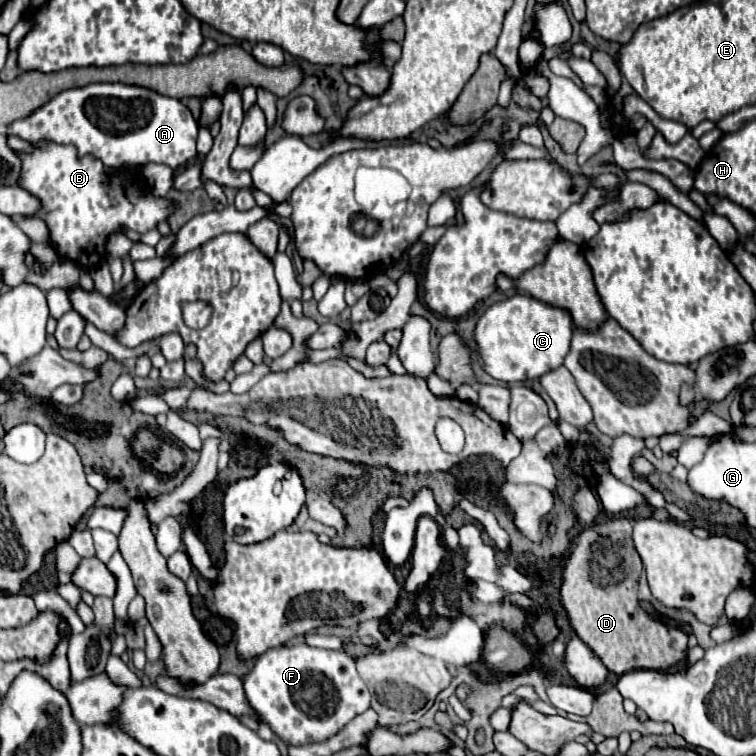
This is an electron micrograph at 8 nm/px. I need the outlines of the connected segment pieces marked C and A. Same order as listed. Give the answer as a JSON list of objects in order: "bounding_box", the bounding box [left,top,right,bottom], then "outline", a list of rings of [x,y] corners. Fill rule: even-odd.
[{"bounding_box":[474,295,572,383],"outline":[[[514,295],[506,301],[494,303],[484,311],[474,327],[474,339],[484,371],[502,383],[524,383],[558,369],[570,351],[572,339],[570,313],[546,305],[530,295]]]},{"bounding_box":[6,83,198,169],"outline":[[[92,83],[80,89],[68,89],[36,109],[30,117],[14,121],[6,129],[30,143],[40,139],[76,145],[78,155],[92,153],[104,165],[146,165],[164,163],[172,169],[186,165],[196,157],[198,123],[180,99],[124,83]]]}]

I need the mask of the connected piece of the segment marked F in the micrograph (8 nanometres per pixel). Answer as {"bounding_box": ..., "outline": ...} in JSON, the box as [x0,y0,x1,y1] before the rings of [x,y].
{"bounding_box":[242,643,370,745],"outline":[[[306,643],[268,649],[254,659],[242,685],[256,719],[266,723],[286,745],[326,741],[356,715],[370,709],[370,691],[360,679],[354,659],[344,651],[318,649]]]}

